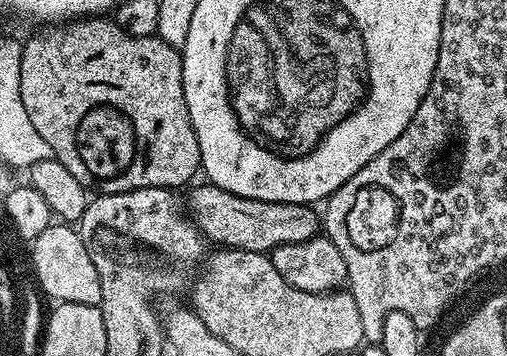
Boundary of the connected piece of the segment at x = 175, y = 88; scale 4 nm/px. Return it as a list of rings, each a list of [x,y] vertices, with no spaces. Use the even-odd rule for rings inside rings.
[[[109,16],[78,18],[60,24],[49,24],[38,30],[41,30],[38,34],[24,39],[21,47],[19,89],[28,119],[31,120],[32,127],[51,146],[52,157],[57,158],[59,164],[63,164],[63,168],[67,168],[67,172],[71,172],[71,176],[79,180],[79,184],[97,194],[118,194],[139,188],[181,188],[177,186],[185,185],[188,187],[194,181],[192,178],[201,170],[201,157],[199,140],[195,140],[195,128],[191,128],[191,116],[187,112],[187,100],[183,100],[183,64],[180,49],[156,36],[151,38],[131,36],[123,32],[123,28],[119,28],[119,24]]]

